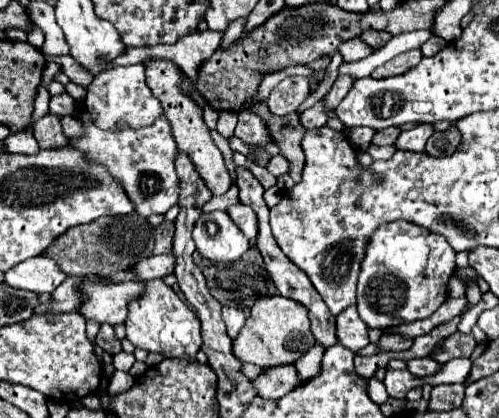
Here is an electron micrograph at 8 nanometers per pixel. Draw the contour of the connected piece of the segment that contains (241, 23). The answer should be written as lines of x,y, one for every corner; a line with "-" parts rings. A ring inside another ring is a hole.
238,18
238,22
230,22
230,26
226,28
226,34
224,34
220,46
222,46
222,48
228,48
236,38
242,36
244,26
246,26
246,18

